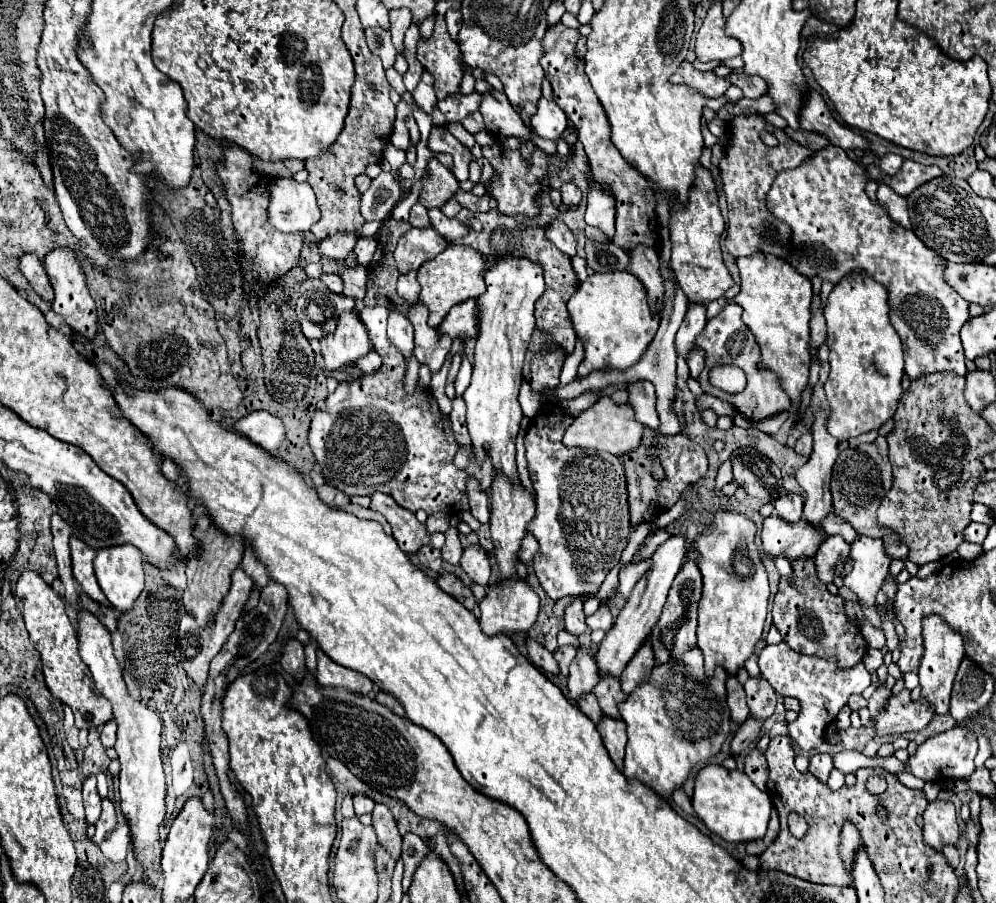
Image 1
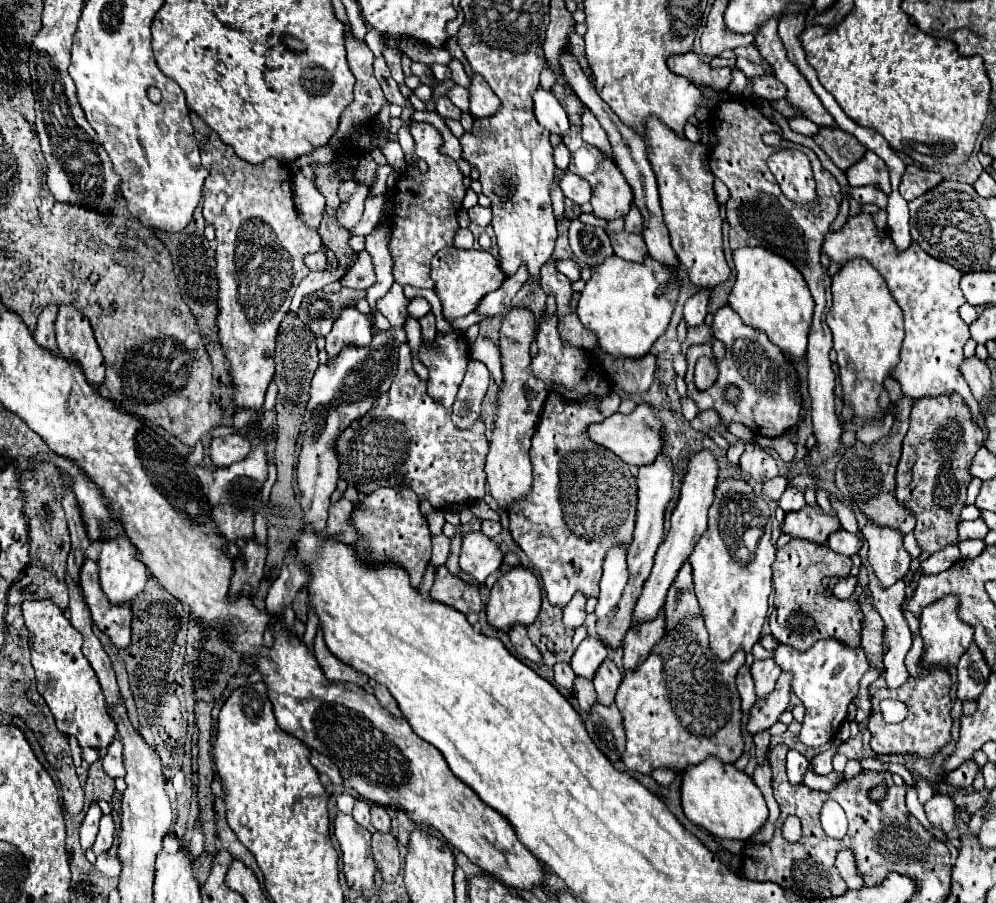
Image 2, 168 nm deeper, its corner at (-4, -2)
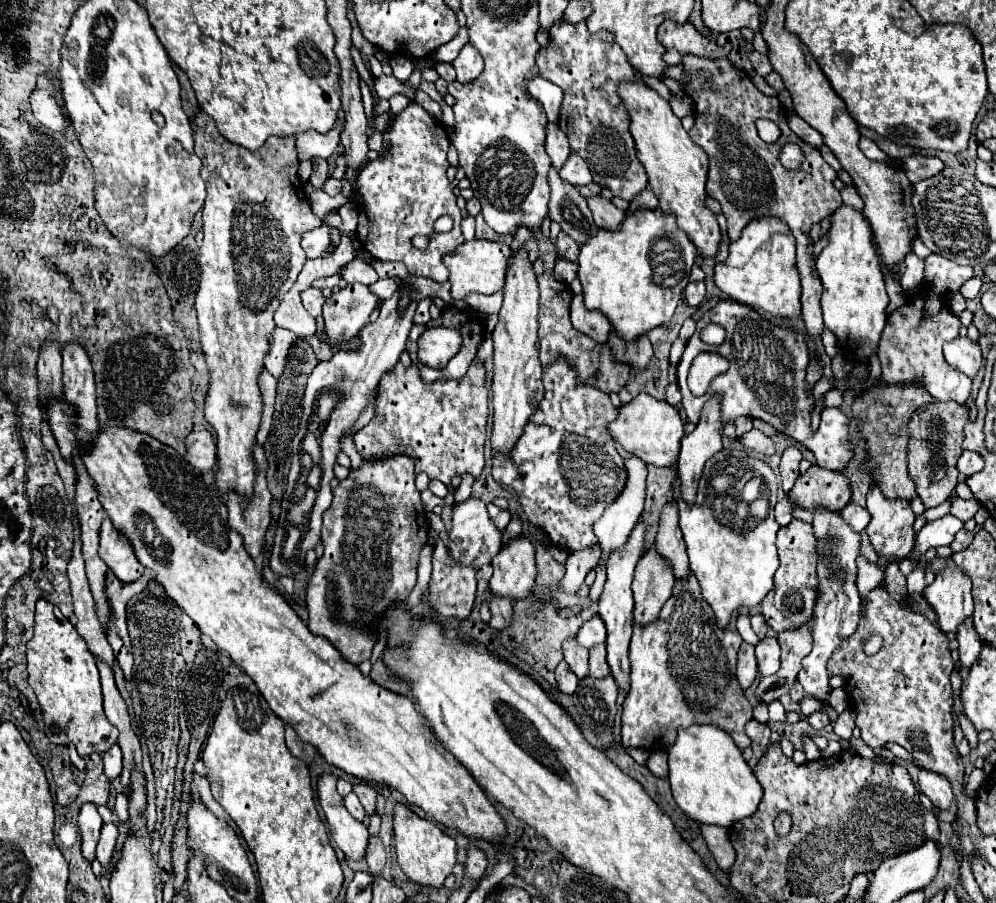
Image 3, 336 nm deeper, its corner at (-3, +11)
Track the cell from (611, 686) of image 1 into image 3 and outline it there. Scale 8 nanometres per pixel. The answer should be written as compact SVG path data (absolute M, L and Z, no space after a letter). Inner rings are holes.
M605 644L593 646L589 650L589 674L597 680L611 676L611 668L609 668L607 658L605 658Z

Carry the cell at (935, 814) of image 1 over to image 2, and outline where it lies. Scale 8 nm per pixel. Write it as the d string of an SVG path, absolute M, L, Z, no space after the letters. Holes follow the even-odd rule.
M936 793L930 801L924 803L926 815L930 819L930 823L946 833L950 833L954 829L956 823L956 805L948 795Z

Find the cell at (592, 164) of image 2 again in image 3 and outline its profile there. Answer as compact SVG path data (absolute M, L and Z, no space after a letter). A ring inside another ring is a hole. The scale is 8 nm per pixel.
M559 22L551 32L549 48L539 52L537 66L543 78L555 82L565 92L559 128L567 134L571 152L585 158L593 180L601 188L609 188L613 196L627 202L633 200L647 188L647 174L637 158L635 142L629 132L631 118L619 96L619 84L635 80L635 72L627 66L623 50L619 50L619 46L607 46L603 34L591 34L585 22Z

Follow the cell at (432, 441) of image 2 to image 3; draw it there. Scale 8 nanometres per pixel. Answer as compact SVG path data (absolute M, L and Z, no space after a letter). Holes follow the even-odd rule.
M399 362L395 370L387 372L381 378L377 402L375 402L375 418L353 436L353 442L365 462L369 462L369 458L389 458L397 454L407 454L409 458L415 460L415 474L427 472L429 478L449 484L453 476L471 474L473 478L479 478L483 470L483 442L485 442L487 416L489 416L489 408L487 408L483 364L477 362L471 364L471 370L461 380L437 380L433 384L425 384L419 376L417 366L405 368Z

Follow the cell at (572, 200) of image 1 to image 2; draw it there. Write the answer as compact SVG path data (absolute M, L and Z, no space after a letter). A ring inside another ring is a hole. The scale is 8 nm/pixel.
M566 171L564 177L560 179L560 187L562 187L564 195L578 205L590 201L590 185L584 179L580 179L578 175L570 173L570 171Z

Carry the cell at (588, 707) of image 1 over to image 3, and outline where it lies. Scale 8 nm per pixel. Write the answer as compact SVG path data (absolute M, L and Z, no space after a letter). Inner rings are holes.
M571 638L571 640L567 640L565 642L565 660L567 660L567 664L569 664L569 668L575 672L575 676L579 678L579 680L583 680L587 674L589 674L589 664L587 664L587 658L589 658L589 654L587 654L587 650L583 650L577 642L575 642L575 638Z

